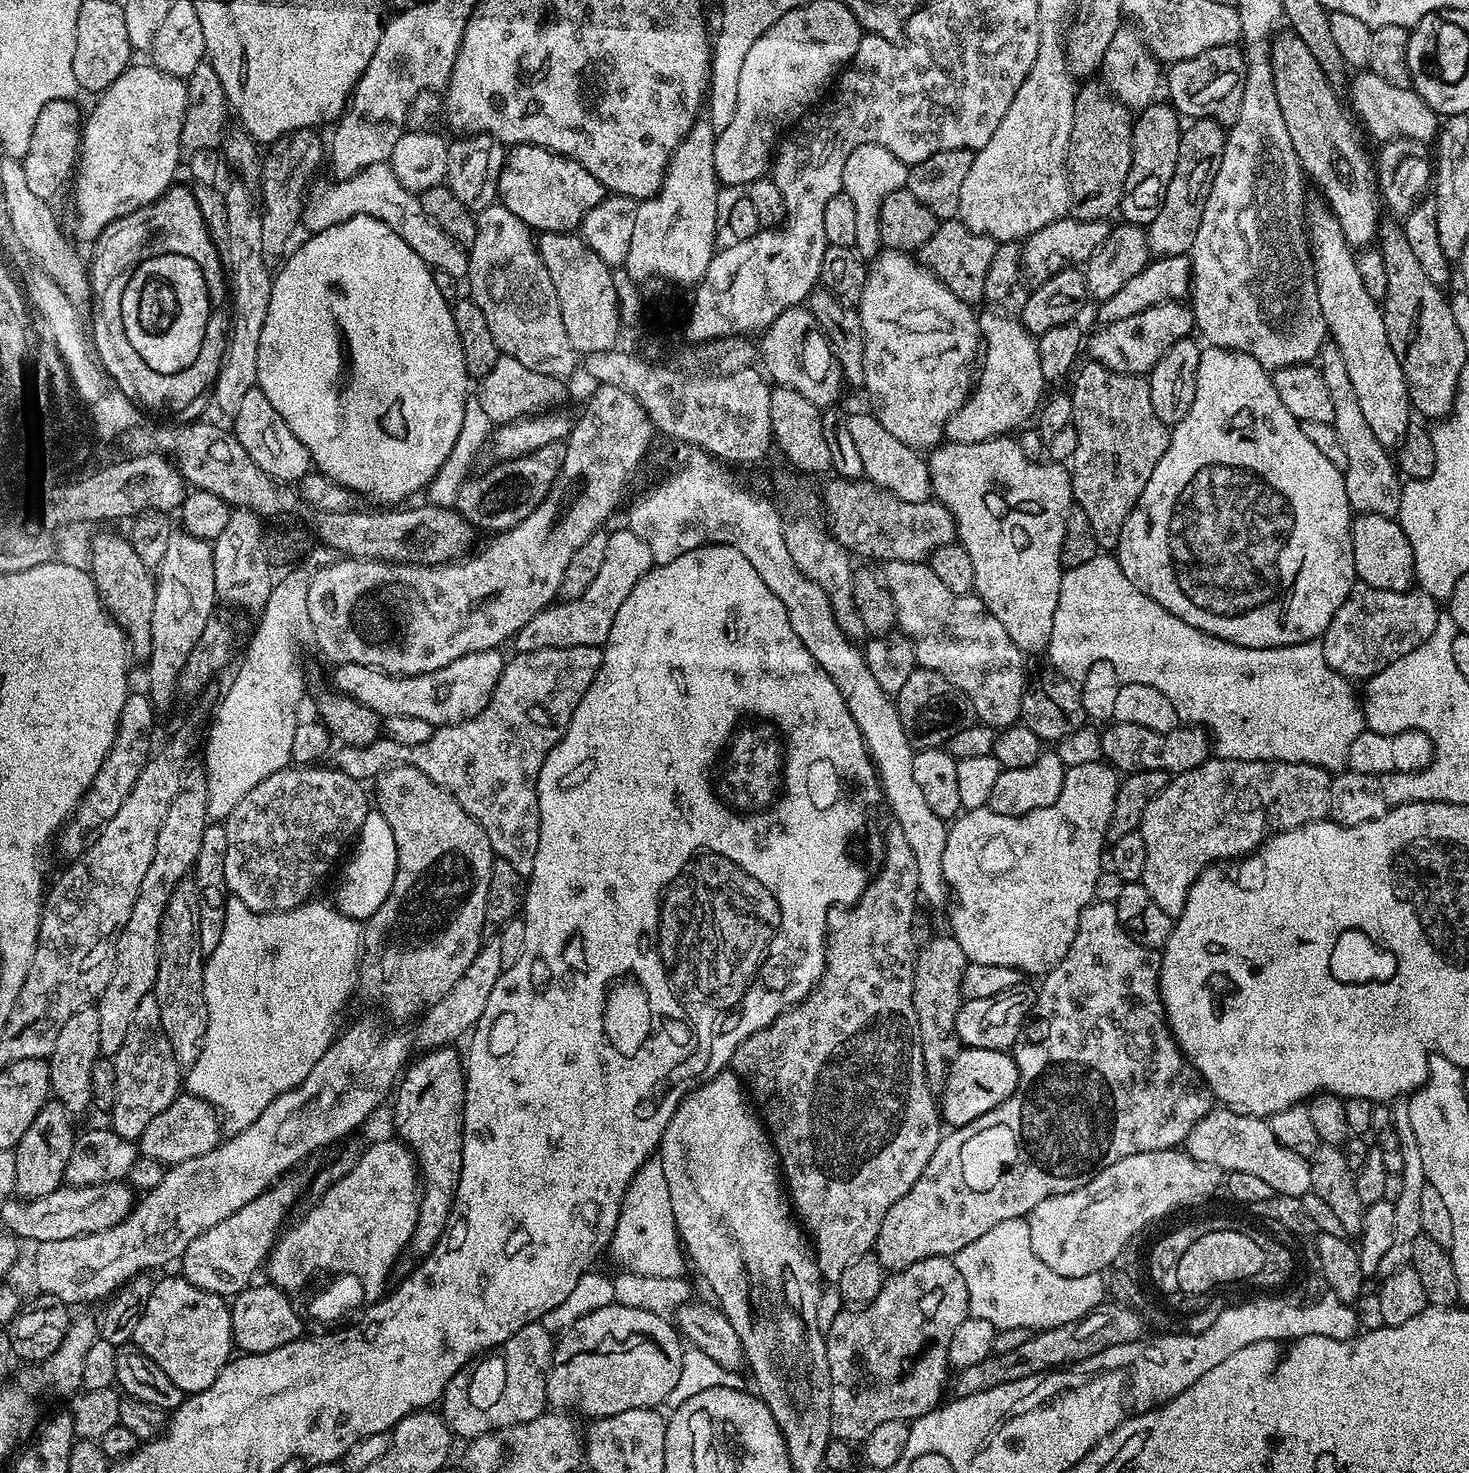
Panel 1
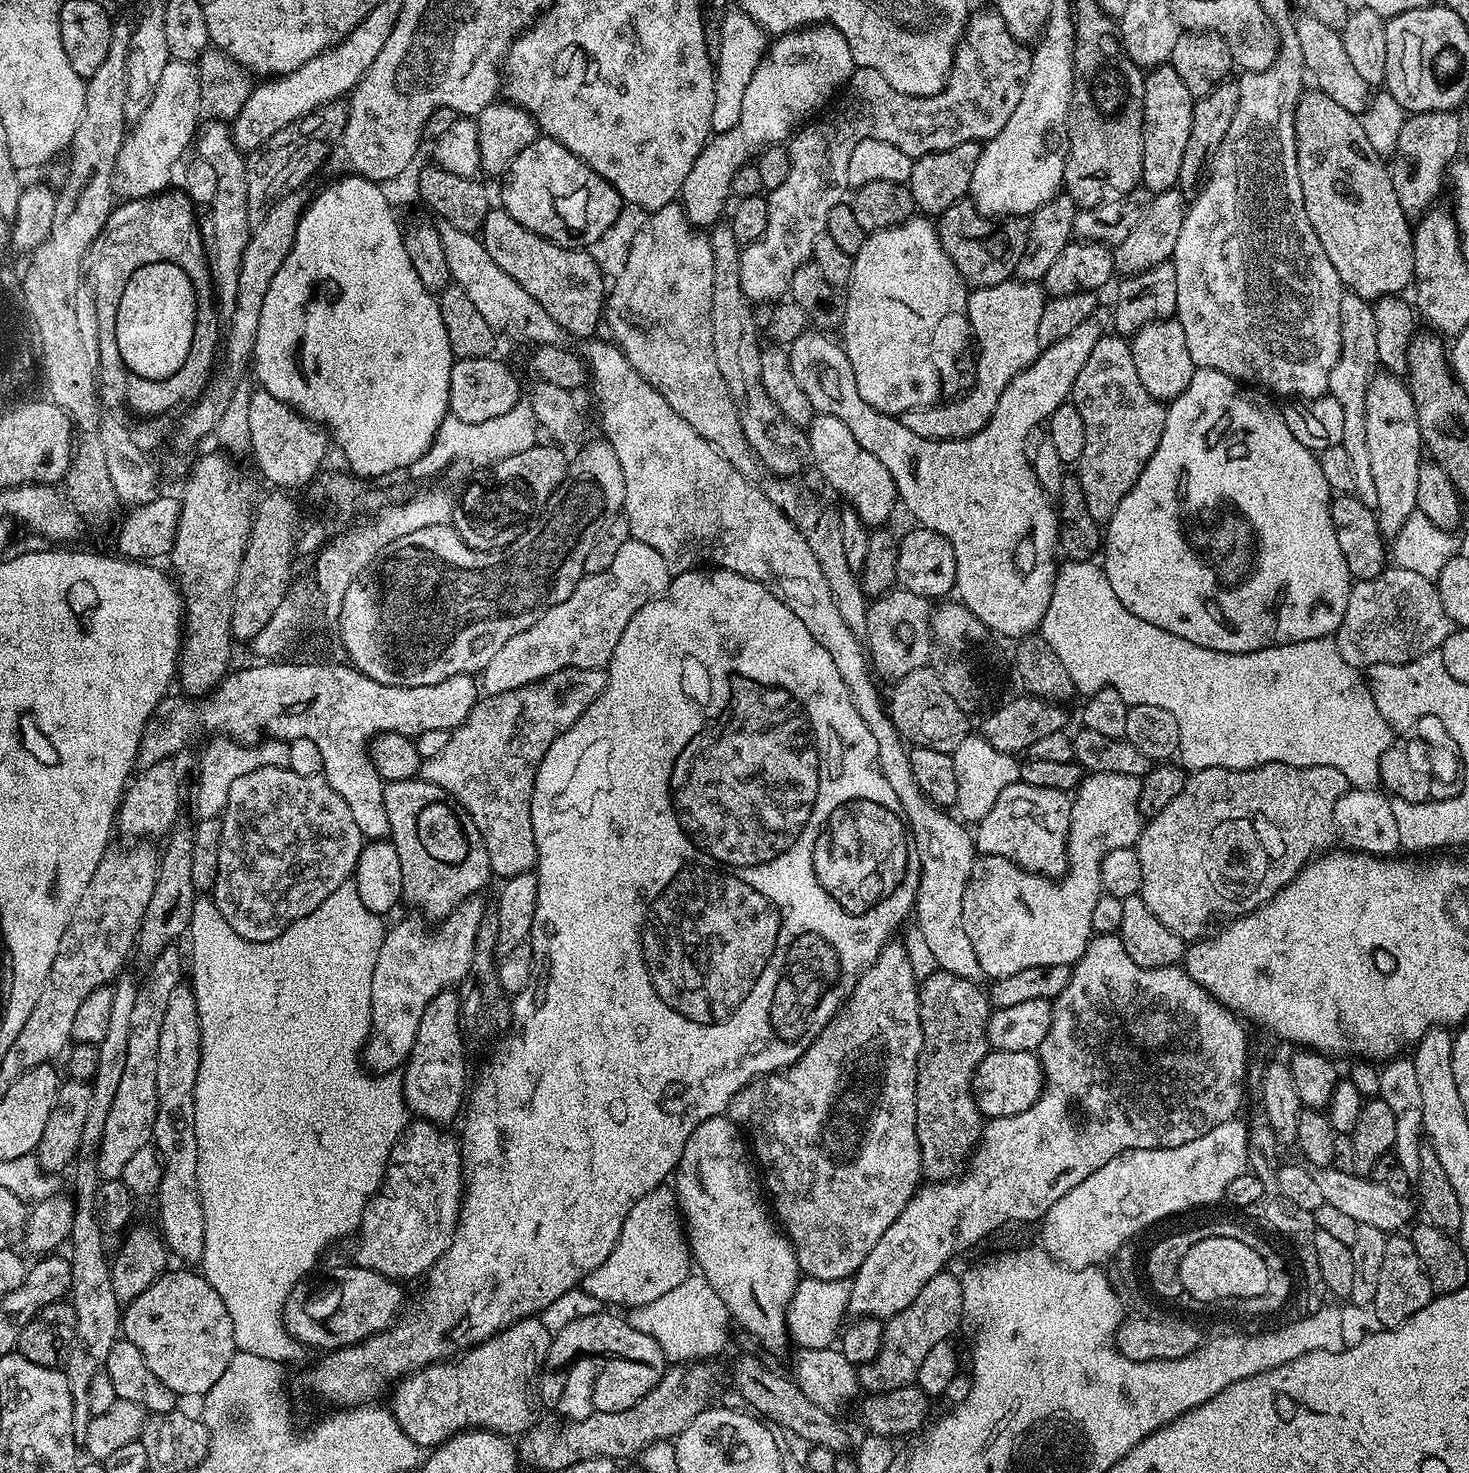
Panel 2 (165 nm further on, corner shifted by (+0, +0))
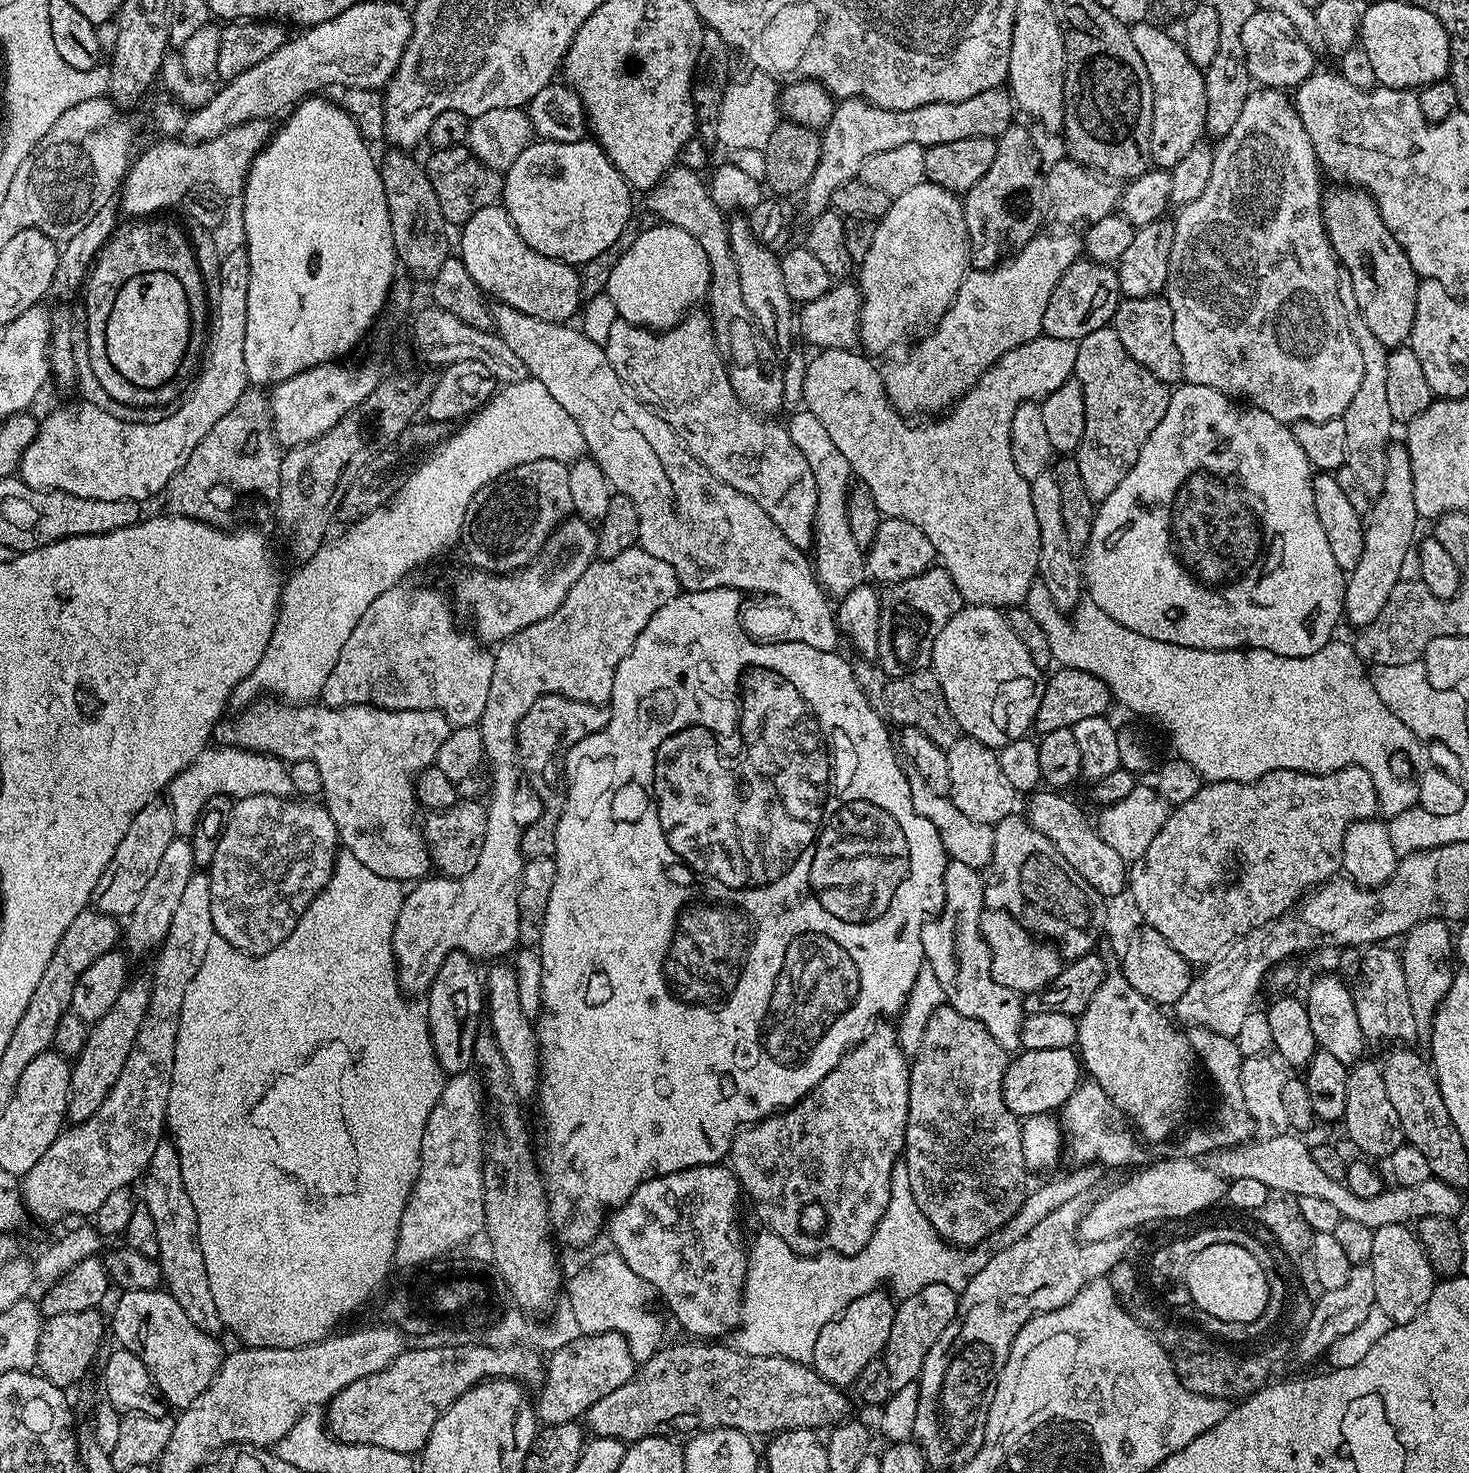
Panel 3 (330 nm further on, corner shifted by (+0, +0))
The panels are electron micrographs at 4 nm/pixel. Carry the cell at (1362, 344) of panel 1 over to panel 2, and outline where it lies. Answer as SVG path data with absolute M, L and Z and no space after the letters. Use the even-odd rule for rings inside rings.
M1383 370L1377 371L1376 375L1372 377L1370 383L1368 383L1368 389L1366 390L1366 450L1370 450L1370 474L1374 474L1374 486L1378 493L1378 502L1375 506L1376 521L1380 527L1380 532L1386 538L1391 538L1398 535L1402 530L1402 526L1406 526L1406 522L1410 518L1410 514L1416 511L1416 503L1418 502L1418 470L1422 463L1422 441L1420 438L1420 427L1418 426L1418 414L1416 413L1416 407L1414 406L1414 398L1412 392L1408 389L1407 383L1401 377L1392 375L1391 372L1385 372Z

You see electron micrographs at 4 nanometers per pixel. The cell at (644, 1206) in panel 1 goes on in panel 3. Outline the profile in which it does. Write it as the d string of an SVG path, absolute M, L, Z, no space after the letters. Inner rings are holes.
M614 1250L598 1255L566 1284L566 1296L583 1335L616 1332L627 1340L632 1359L644 1363L659 1351L662 1340L662 1308L656 1290L639 1278Z

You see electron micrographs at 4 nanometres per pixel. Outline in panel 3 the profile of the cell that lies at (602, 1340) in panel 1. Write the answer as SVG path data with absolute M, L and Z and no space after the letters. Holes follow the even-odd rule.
M616 1332L581 1334L547 1357L544 1383L539 1389L540 1401L537 1399L534 1404L539 1423L547 1426L579 1421L598 1398L633 1379L637 1367L624 1336Z

